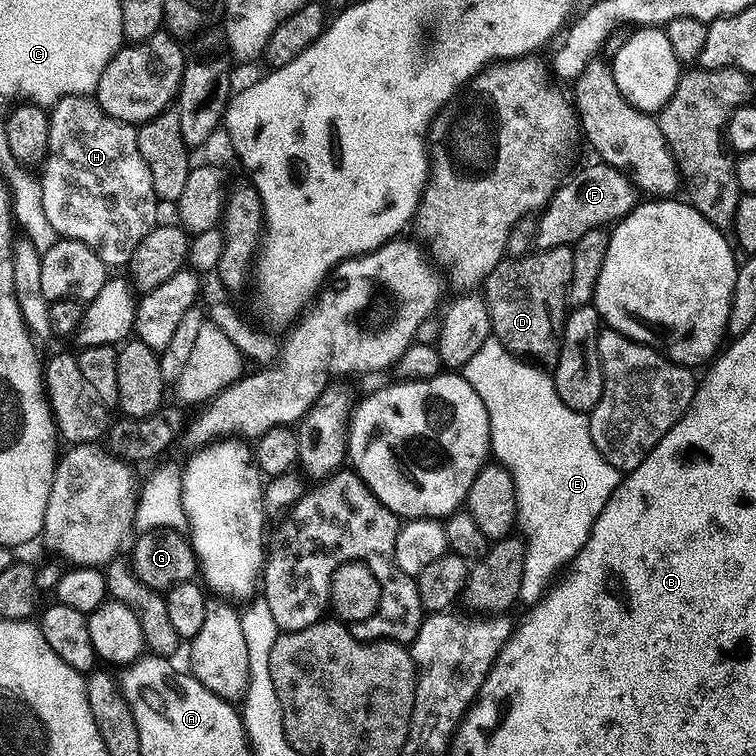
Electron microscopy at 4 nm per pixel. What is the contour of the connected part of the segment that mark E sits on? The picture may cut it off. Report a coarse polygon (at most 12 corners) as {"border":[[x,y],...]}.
{"border":[[485,342],[462,375],[514,478],[538,604],[622,473],[543,367]]}

